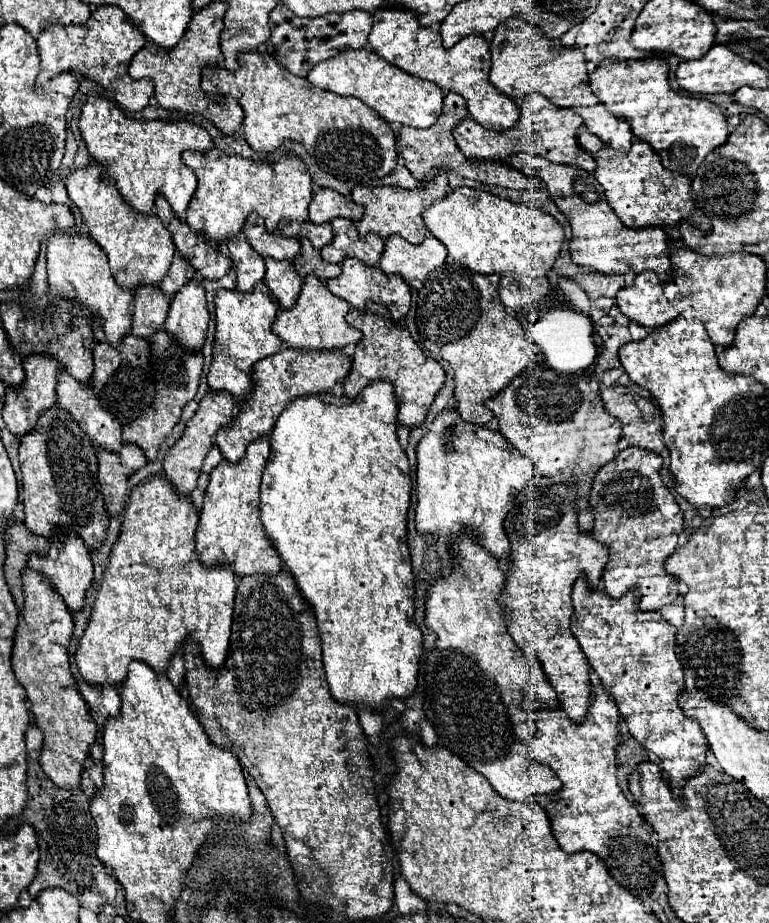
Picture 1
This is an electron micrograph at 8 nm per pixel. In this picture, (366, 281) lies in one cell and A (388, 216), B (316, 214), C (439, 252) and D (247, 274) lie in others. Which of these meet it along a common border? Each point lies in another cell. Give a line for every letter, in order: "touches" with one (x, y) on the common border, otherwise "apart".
A: apart
B: apart
C: touches (393, 273)
D: apart

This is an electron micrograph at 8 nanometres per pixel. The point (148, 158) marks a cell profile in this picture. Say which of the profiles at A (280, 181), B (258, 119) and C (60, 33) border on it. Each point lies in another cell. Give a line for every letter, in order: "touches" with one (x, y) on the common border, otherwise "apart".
A: touches (193, 171)
B: apart
C: touches (114, 102)

